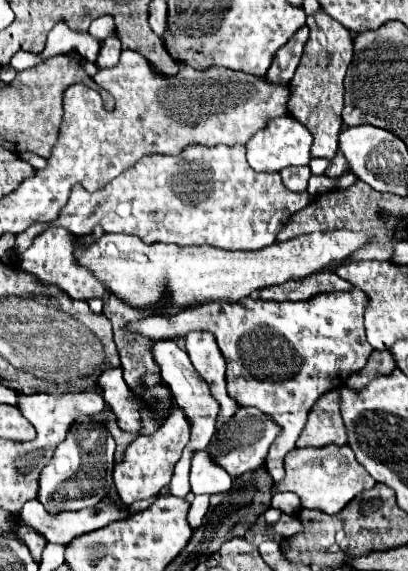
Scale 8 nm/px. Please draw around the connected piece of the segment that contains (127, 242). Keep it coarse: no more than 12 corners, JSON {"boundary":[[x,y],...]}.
{"boundary":[[323,231],[261,251],[103,235],[77,261],[133,307],[239,301],[369,241]]}

